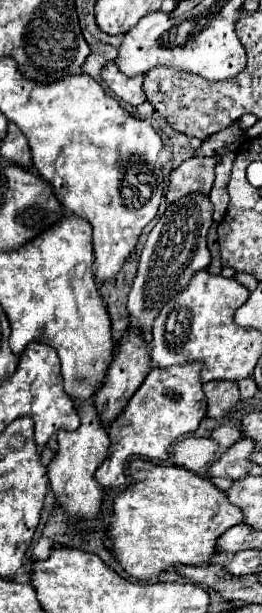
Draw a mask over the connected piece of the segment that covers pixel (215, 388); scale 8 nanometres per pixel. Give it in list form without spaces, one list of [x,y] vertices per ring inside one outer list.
[[[209,381],[203,385],[203,393],[207,397],[207,417],[221,419],[225,417],[239,401],[237,383],[231,381]]]

